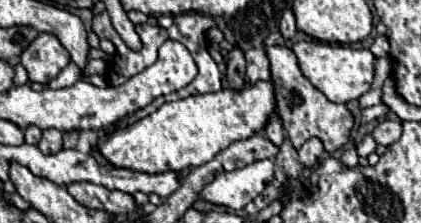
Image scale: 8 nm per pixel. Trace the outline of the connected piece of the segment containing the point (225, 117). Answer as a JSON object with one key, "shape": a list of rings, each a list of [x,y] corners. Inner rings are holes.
{"shape":[[[271,80],[243,84],[243,88],[223,88],[211,94],[195,94],[183,100],[165,102],[159,110],[113,134],[101,134],[99,154],[113,166],[137,172],[169,172],[197,168],[213,160],[221,150],[237,140],[247,140],[263,132],[267,118],[275,114],[275,86]]]}

